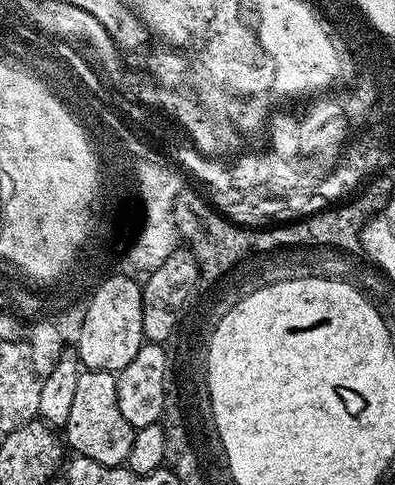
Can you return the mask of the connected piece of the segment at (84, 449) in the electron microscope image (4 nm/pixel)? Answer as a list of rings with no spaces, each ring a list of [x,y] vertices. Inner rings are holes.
[[[80,370],[77,377],[77,390],[73,396],[73,406],[69,412],[69,421],[65,428],[65,443],[76,456],[92,459],[101,465],[110,467],[124,466],[129,457],[129,448],[133,446],[136,428],[125,421],[121,409],[117,406],[117,381],[109,371]]]

